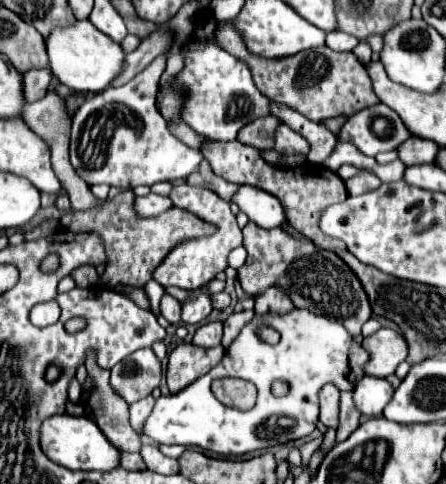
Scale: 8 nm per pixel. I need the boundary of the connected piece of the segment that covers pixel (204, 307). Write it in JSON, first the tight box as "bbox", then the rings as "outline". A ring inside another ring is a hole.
{"bbox":[182,295,212,325],"outline":[[[198,295],[198,297],[190,297],[188,301],[182,303],[182,321],[188,325],[196,325],[202,319],[206,319],[212,311],[212,303],[206,295]]]}

